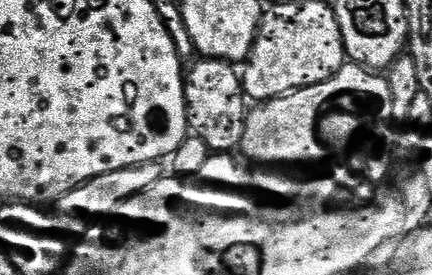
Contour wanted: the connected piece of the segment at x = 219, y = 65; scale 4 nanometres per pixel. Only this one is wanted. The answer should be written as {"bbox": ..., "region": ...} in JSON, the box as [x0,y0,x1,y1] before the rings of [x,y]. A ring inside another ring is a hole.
{"bbox":[184,57,248,154],"region":[[[202,57],[194,63],[184,73],[186,124],[189,132],[204,139],[204,143],[208,143],[214,153],[233,154],[241,146],[248,112],[248,98],[242,89],[241,72],[231,62],[215,57]]]}

